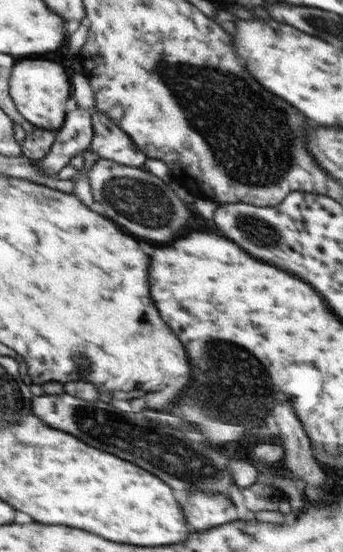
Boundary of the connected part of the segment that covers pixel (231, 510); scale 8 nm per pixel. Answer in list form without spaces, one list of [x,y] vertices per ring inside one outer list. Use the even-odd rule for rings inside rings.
[[[194,492],[188,496],[186,514],[198,530],[210,530],[222,524],[239,520],[238,508],[230,496],[214,496],[206,492]]]

